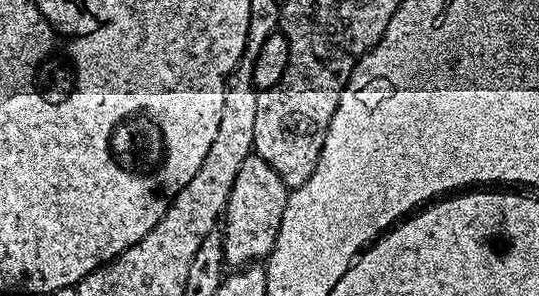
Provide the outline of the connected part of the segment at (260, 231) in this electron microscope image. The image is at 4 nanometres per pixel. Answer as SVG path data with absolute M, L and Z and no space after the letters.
M255 153L243 160L239 176L235 176L235 184L231 184L231 196L227 196L223 215L225 231L220 231L219 234L225 261L230 267L240 268L268 259L279 236L279 227L290 193L290 187L283 184L279 174L275 172L275 168L271 168L271 164L267 164L267 160Z

